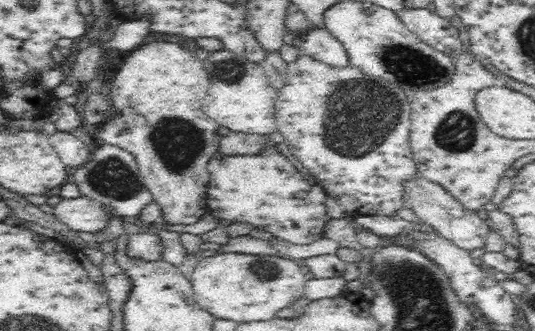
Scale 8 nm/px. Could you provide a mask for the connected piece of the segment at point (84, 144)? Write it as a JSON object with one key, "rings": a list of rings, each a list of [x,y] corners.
{"rings":[[[60,131],[49,135],[49,139],[64,164],[76,167],[89,161],[93,147],[87,141],[78,139],[76,135],[71,135],[71,133]]]}

